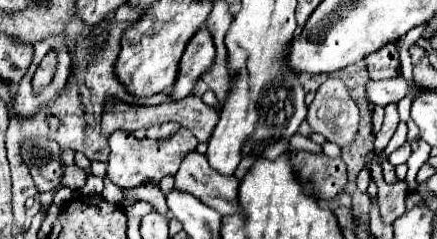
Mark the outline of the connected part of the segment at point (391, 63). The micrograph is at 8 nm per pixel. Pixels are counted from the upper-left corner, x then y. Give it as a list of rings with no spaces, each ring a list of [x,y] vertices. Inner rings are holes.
[[[385,44],[385,48],[369,54],[367,66],[371,72],[371,78],[395,78],[401,74],[401,62],[399,62],[399,48],[397,44]]]

